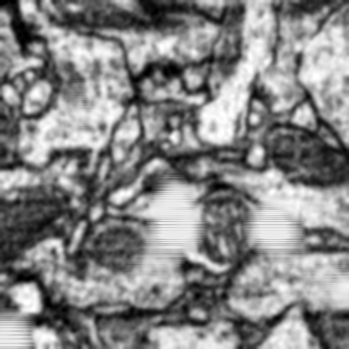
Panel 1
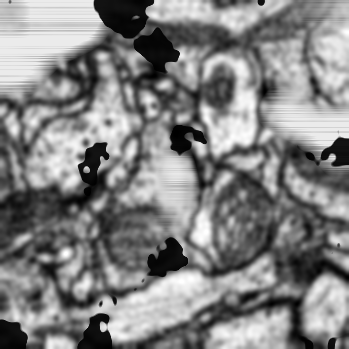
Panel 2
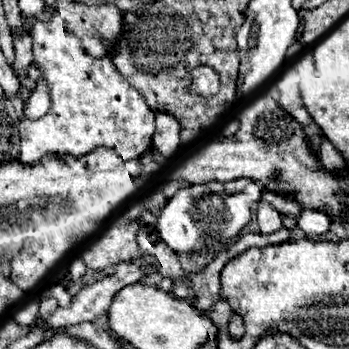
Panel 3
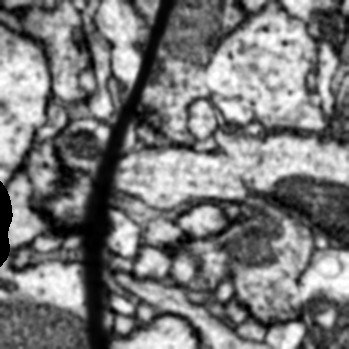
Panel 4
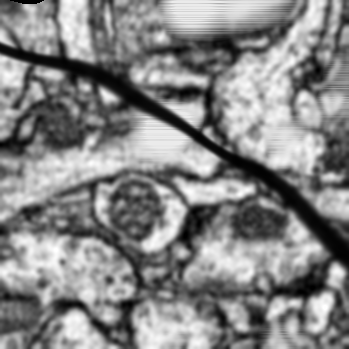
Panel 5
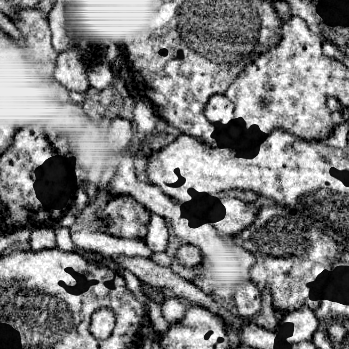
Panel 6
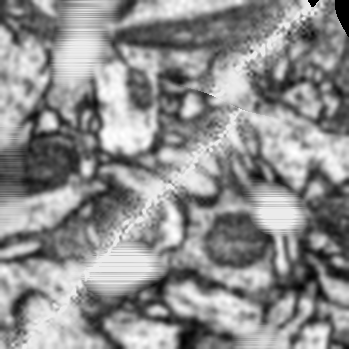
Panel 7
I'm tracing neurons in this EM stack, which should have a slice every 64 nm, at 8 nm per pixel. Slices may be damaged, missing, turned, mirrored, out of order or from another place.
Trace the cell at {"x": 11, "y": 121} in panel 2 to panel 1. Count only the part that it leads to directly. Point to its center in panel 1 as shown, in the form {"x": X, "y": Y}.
{"x": 10, "y": 96}

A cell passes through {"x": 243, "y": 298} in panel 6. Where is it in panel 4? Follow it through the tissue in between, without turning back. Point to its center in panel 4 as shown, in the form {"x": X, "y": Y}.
{"x": 238, "y": 315}

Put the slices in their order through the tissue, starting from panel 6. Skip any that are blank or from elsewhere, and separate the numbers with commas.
6, 4, 3, 5, 1, 7, 2

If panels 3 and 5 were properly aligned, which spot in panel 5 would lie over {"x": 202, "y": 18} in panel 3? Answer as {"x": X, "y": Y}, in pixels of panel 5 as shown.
{"x": 151, "y": 13}

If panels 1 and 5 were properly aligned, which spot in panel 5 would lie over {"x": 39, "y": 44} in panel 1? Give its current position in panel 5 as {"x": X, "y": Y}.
{"x": 302, "y": 59}

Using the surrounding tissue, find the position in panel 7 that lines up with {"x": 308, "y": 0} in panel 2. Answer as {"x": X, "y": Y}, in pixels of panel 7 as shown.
{"x": 17, "y": 1}

